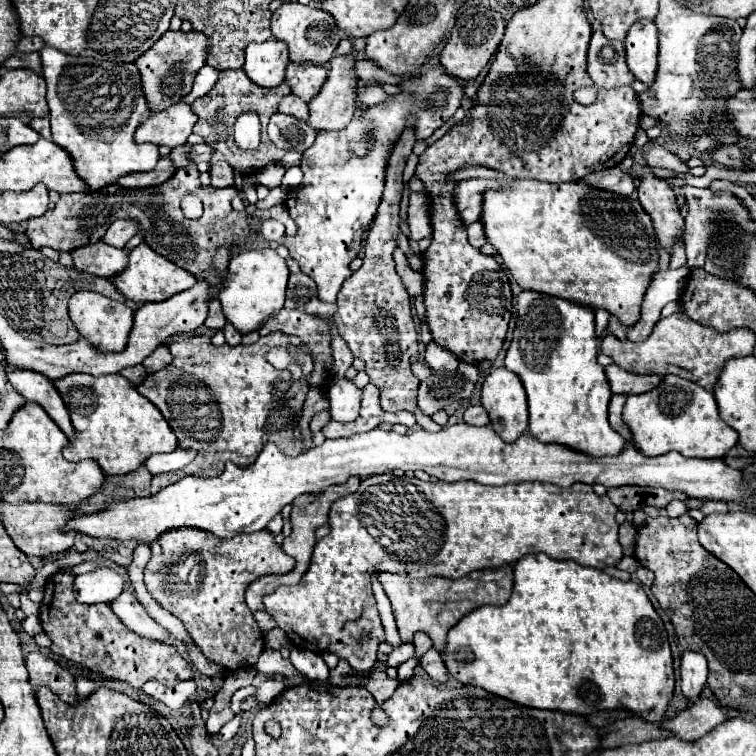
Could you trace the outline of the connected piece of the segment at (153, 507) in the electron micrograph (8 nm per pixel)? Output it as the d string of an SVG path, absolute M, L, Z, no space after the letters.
M456 423L444 427L438 433L418 429L410 431L408 435L398 435L394 431L372 429L348 439L326 439L320 447L312 447L298 457L286 457L274 443L268 443L252 467L240 469L238 465L228 461L220 477L182 477L178 483L164 487L152 497L116 501L100 513L74 517L64 525L64 531L114 541L134 539L138 543L152 543L162 533L178 527L202 529L216 537L236 537L240 533L254 533L264 529L266 523L274 519L284 505L292 503L302 493L320 493L330 485L348 481L348 477L352 475L366 479L370 475L394 469L422 469L442 481L472 479L484 485L504 485L520 481L546 481L558 487L568 487L574 483L602 483L608 489L638 485L684 491L688 497L718 501L734 501L750 495L742 471L728 467L722 459L688 459L680 453L644 457L630 443L616 457L596 459L564 445L540 443L536 439L530 439L530 435L522 435L520 439L516 439L516 443L504 443L496 435L492 425L474 427Z

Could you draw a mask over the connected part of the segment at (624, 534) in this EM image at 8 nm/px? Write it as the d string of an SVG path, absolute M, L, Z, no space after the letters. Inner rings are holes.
M624 523L620 527L620 543L622 543L624 555L634 557L634 545L636 545L636 529L634 529L634 525Z

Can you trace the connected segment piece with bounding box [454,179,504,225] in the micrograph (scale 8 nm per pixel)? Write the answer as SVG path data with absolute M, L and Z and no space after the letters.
M468 179L468 181L460 181L456 185L454 201L456 201L458 213L464 221L464 225L478 221L480 211L482 211L484 193L488 189L500 189L502 183L504 181L498 181L498 179L494 179L494 181L492 179Z

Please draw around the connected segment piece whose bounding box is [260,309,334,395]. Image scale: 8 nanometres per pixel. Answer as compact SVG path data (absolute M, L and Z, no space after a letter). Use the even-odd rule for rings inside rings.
M282 309L278 315L270 317L264 327L260 329L260 335L268 333L286 333L296 335L300 341L308 347L308 353L314 359L314 371L308 377L308 385L318 389L322 395L326 393L328 385L332 383L332 347L330 347L330 325L326 319L318 315L308 315L302 311L288 311Z

